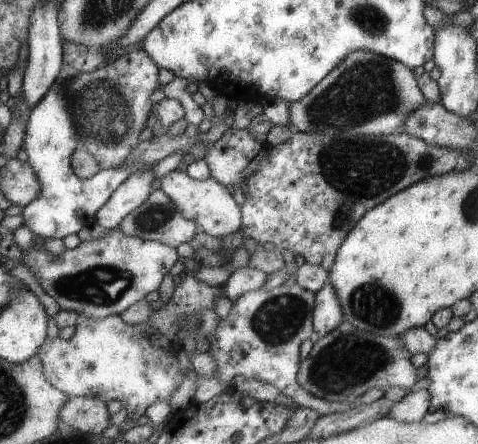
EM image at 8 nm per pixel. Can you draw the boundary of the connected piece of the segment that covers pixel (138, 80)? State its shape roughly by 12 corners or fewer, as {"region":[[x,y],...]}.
{"region":[[133,49],[61,84],[80,144],[121,167],[159,69]]}

